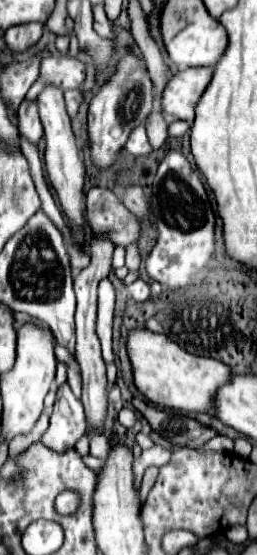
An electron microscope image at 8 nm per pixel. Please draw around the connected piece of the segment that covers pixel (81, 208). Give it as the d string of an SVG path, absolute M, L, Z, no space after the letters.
M47 85L39 97L37 97L37 107L39 107L39 115L41 115L41 123L45 129L45 165L47 165L47 173L49 173L49 183L51 187L57 191L59 203L69 219L71 231L77 231L79 235L73 235L73 239L83 245L83 235L81 235L81 225L83 225L83 213L85 213L85 195L83 195L83 181L85 181L85 165L83 165L83 157L77 149L75 143L75 135L71 131L71 119L65 111L65 101L63 101L63 91L59 87Z

